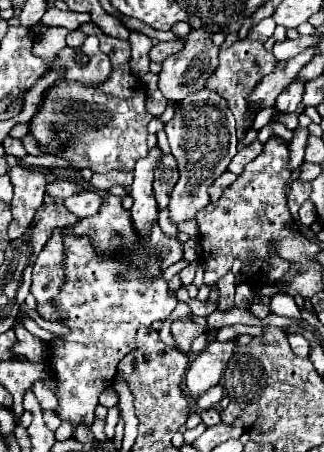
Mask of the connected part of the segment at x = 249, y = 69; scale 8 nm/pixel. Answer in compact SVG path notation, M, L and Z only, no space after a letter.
M265 18L259 24L255 24L249 30L249 36L245 40L237 40L233 46L229 46L227 50L219 52L219 66L215 68L213 76L207 80L205 88L211 92L217 92L219 96L223 96L223 100L229 104L229 110L233 112L236 120L237 138L240 140L246 131L252 127L253 119L247 118L247 96L253 92L253 88L259 84L259 80L267 74L271 74L275 70L275 56L271 52L265 52L263 44L267 42L267 38L273 36L275 30L275 20L273 18Z

